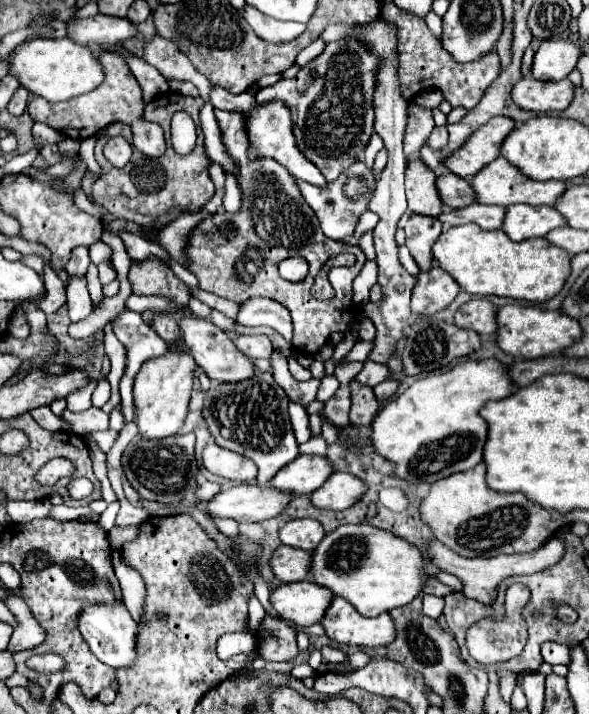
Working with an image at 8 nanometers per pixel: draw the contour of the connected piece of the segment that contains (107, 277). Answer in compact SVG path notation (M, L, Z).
M111 259L102 261L97 267L99 271L99 279L103 286L117 278L117 273L112 267Z

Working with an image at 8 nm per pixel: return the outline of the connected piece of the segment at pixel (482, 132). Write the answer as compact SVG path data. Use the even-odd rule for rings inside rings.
M492 117L486 125L482 125L482 129L476 131L476 135L472 135L458 151L454 151L444 165L460 177L474 177L474 173L484 169L486 163L500 157L502 141L514 127L516 123L510 117Z

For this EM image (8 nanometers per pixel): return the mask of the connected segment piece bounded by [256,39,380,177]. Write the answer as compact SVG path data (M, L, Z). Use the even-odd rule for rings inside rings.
M354 39L328 43L320 57L300 69L298 77L280 79L270 87L262 87L256 93L256 99L258 103L264 103L280 97L292 111L298 149L314 165L322 165L322 171L326 165L336 165L338 177L354 159L362 157L372 135L372 91L378 63L380 61ZM298 117L310 117L310 121L298 121Z

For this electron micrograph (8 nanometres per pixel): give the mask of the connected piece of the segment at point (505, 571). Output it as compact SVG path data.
M562 529L558 535L550 537L550 541L546 541L546 545L540 545L538 549L534 549L530 553L514 553L514 555L498 555L498 557L474 557L474 559L460 557L452 549L448 549L446 545L432 541L430 543L430 557L432 557L436 567L440 567L442 571L448 571L448 573L456 575L458 579L462 579L466 597L470 597L482 605L492 605L496 601L496 589L498 589L502 579L506 579L510 575L530 575L530 573L542 571L550 565L556 565L560 561L562 553L566 553L566 539L564 539L566 531L568 529Z

